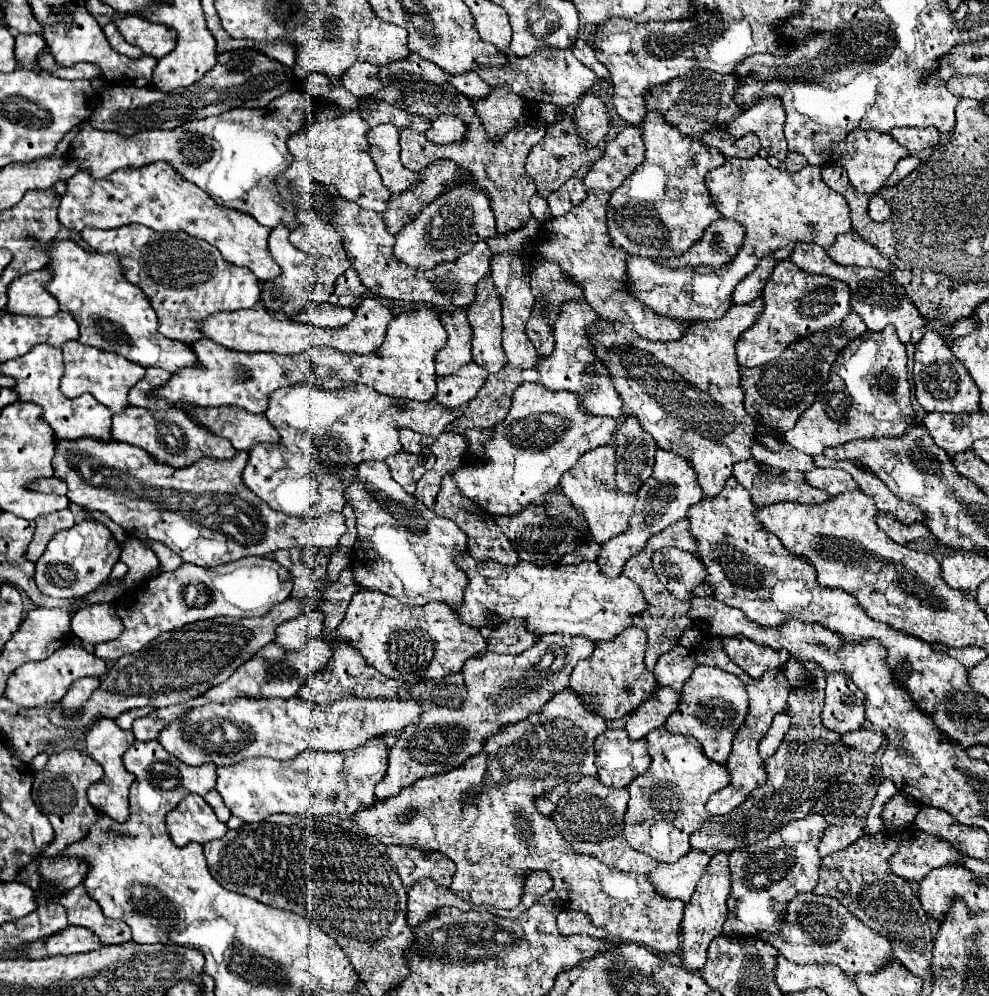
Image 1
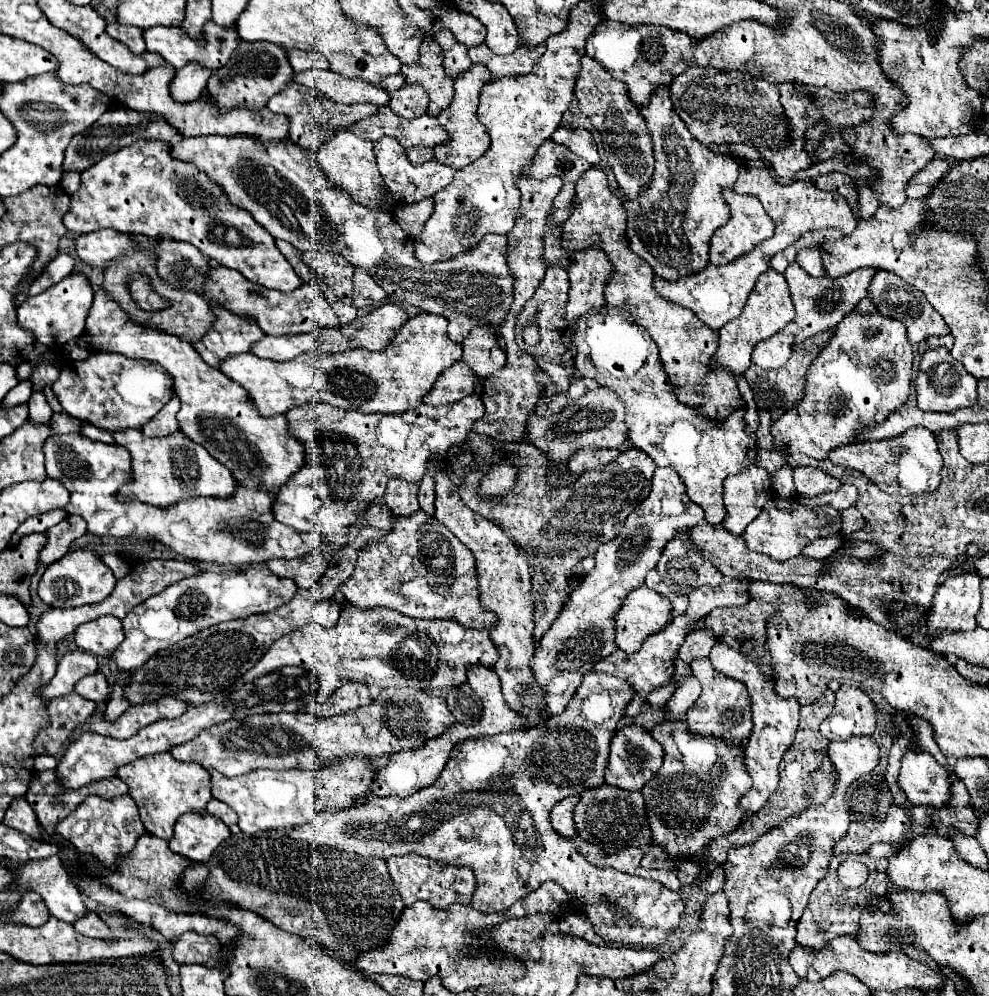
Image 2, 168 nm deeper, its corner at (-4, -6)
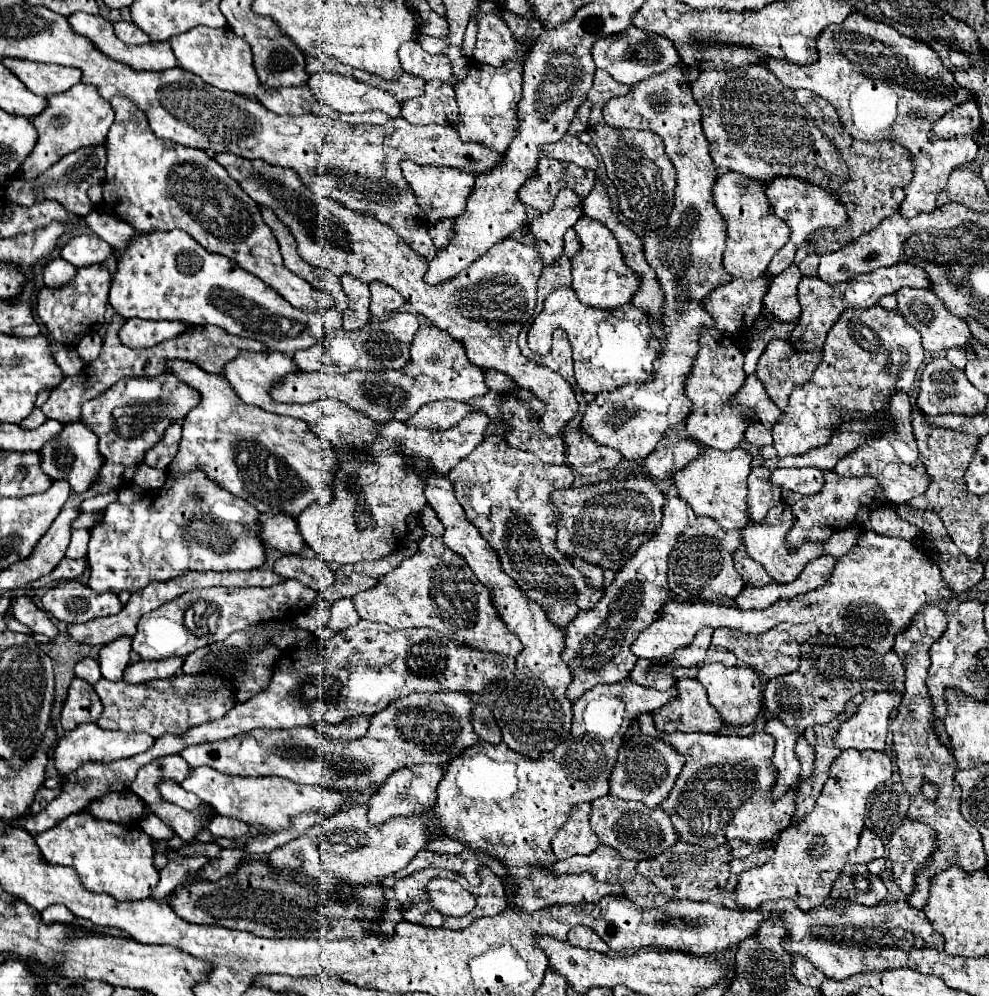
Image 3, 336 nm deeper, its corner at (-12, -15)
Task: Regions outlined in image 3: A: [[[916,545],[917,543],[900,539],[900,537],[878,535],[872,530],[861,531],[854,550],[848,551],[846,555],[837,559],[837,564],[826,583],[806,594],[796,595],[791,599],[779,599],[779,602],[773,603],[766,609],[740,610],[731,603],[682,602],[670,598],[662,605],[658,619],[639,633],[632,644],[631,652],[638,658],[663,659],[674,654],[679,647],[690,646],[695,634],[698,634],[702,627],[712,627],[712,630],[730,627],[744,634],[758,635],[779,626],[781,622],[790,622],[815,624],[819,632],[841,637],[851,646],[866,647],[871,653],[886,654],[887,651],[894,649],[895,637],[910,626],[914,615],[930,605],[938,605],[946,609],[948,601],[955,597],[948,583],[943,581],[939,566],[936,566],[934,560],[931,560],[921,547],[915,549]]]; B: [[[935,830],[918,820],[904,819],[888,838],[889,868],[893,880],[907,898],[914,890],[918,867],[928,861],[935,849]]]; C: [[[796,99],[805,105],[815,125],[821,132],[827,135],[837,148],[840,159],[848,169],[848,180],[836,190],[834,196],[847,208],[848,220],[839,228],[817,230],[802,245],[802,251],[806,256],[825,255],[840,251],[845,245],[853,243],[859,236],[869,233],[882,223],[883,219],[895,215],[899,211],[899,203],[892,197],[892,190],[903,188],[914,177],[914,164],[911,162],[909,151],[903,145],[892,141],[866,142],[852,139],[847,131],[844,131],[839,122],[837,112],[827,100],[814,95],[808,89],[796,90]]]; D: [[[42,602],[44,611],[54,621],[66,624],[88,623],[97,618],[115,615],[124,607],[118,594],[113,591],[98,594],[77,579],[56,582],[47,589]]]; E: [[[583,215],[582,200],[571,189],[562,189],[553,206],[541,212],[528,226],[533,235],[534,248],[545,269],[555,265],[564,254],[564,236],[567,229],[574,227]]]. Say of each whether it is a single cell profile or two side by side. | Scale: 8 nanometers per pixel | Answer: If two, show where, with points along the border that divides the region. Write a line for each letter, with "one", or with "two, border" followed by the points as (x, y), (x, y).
A: one
B: one
C: one
D: one
E: one

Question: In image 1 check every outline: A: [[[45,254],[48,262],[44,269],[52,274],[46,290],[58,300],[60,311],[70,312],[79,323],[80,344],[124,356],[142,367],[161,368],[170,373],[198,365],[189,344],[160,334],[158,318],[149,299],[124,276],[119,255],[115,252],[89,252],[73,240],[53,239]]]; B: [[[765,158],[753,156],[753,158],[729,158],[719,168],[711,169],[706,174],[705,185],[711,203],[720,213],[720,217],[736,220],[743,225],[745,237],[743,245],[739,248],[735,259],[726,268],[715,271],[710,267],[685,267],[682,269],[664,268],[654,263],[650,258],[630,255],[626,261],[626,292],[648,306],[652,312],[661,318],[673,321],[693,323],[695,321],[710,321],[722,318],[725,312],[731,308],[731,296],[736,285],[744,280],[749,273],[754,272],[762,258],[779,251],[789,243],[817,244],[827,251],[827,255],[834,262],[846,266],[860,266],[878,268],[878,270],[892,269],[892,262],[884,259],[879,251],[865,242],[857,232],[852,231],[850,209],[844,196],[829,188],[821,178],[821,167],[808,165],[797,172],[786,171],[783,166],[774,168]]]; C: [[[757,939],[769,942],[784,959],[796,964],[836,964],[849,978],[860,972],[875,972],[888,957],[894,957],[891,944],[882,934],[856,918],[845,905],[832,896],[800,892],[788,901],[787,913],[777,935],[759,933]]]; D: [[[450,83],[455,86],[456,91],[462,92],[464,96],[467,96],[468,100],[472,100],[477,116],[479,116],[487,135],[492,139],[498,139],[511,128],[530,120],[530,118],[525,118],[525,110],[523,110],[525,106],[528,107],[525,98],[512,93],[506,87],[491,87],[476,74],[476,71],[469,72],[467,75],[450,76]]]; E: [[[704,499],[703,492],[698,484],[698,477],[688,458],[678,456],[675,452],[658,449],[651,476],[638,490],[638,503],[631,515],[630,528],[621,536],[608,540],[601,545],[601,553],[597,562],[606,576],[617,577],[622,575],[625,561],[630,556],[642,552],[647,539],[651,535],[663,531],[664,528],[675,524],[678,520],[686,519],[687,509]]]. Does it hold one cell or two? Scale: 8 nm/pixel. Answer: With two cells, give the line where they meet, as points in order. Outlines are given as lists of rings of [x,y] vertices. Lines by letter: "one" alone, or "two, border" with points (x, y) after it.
A: one
B: two, border (851, 231), (840, 233), (826, 250)
C: one
D: two, border (494, 88), (485, 98), (472, 101)
E: one

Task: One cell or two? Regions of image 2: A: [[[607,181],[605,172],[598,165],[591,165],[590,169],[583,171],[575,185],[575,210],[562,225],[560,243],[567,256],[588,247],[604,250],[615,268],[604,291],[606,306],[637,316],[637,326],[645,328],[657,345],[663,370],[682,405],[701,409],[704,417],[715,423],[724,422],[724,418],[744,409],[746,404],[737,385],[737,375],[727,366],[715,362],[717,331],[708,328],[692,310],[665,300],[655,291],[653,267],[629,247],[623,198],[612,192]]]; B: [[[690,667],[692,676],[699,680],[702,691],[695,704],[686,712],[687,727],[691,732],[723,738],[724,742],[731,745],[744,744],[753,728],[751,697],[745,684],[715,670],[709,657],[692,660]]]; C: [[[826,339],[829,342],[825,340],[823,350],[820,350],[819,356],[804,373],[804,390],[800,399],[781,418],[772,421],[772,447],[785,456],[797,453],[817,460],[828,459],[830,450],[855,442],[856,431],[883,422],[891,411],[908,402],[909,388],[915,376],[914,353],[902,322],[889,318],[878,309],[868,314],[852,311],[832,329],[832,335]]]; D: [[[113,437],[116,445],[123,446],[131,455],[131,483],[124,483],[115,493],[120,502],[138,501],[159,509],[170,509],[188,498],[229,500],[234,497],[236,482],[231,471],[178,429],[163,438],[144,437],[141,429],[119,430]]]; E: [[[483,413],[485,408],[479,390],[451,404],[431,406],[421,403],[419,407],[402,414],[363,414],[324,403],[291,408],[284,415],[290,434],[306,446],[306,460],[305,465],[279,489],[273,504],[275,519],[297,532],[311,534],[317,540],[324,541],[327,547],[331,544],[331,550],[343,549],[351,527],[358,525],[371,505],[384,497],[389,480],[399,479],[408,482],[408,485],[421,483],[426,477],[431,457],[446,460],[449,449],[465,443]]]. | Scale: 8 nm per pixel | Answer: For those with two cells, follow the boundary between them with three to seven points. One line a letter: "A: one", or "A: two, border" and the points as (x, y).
A: one
B: one
C: one
D: one
E: one

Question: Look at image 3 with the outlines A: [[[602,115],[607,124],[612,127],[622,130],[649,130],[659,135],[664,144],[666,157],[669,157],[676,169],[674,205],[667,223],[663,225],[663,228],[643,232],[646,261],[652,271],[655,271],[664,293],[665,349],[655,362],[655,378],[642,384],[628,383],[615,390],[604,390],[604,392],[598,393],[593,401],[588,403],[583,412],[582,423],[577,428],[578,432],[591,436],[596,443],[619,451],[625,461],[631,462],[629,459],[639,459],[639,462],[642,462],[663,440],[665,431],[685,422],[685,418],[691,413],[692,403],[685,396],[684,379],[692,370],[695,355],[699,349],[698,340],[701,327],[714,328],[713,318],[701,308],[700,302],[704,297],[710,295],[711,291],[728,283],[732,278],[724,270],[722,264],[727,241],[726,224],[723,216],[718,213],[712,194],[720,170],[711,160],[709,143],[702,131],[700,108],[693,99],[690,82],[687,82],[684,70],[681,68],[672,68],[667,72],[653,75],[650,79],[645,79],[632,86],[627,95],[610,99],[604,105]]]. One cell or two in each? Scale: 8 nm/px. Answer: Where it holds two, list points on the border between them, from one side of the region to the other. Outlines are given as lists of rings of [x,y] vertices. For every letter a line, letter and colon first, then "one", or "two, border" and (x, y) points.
A: one

